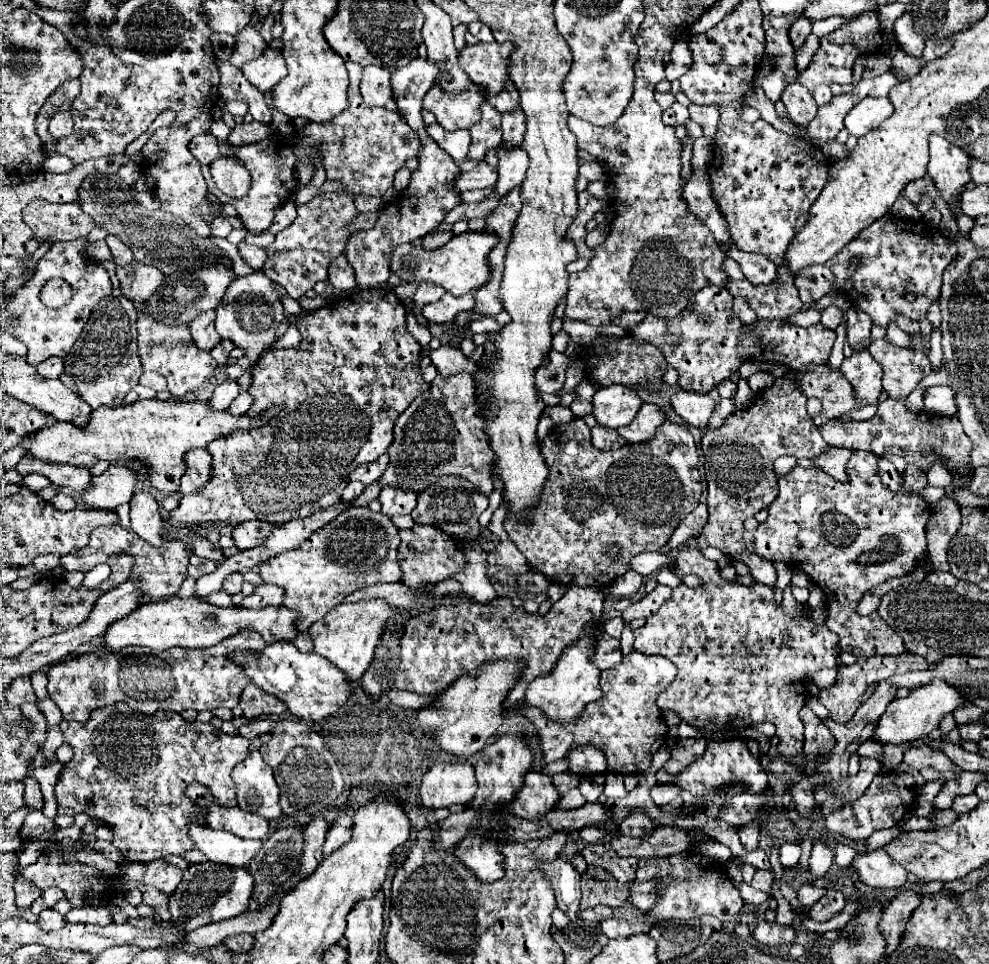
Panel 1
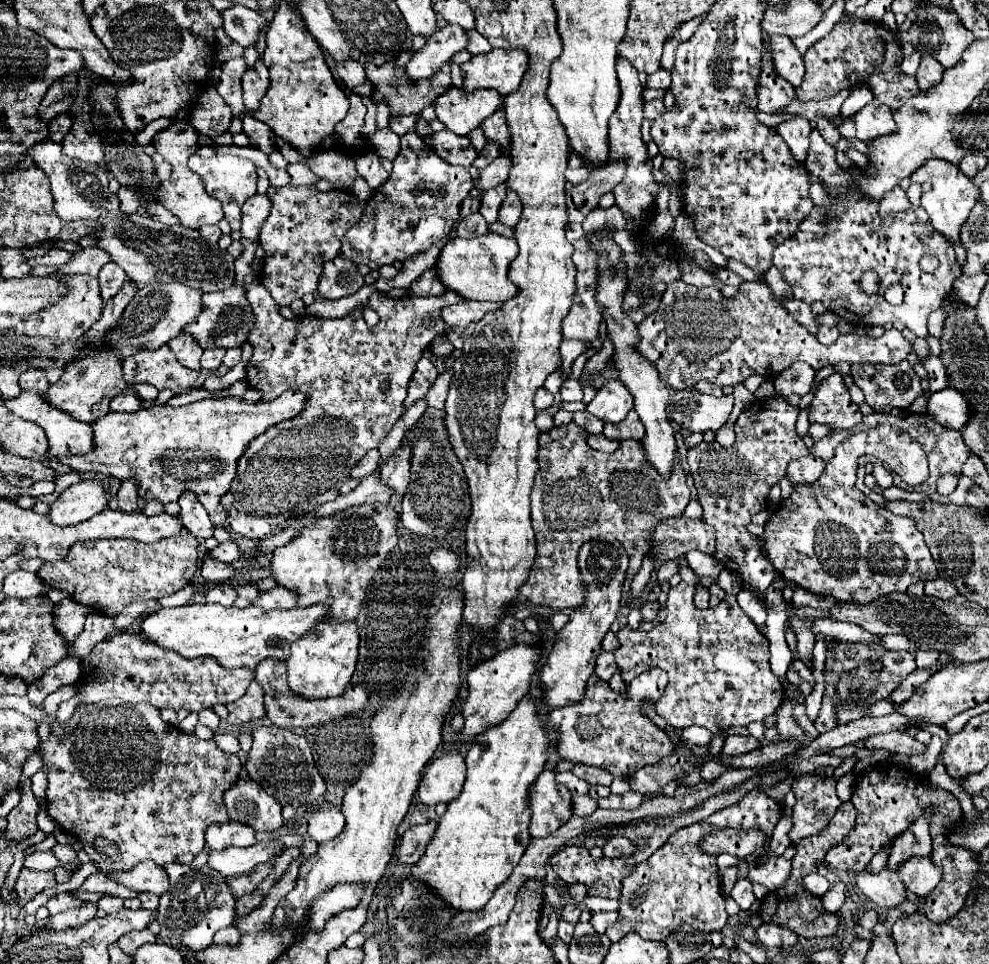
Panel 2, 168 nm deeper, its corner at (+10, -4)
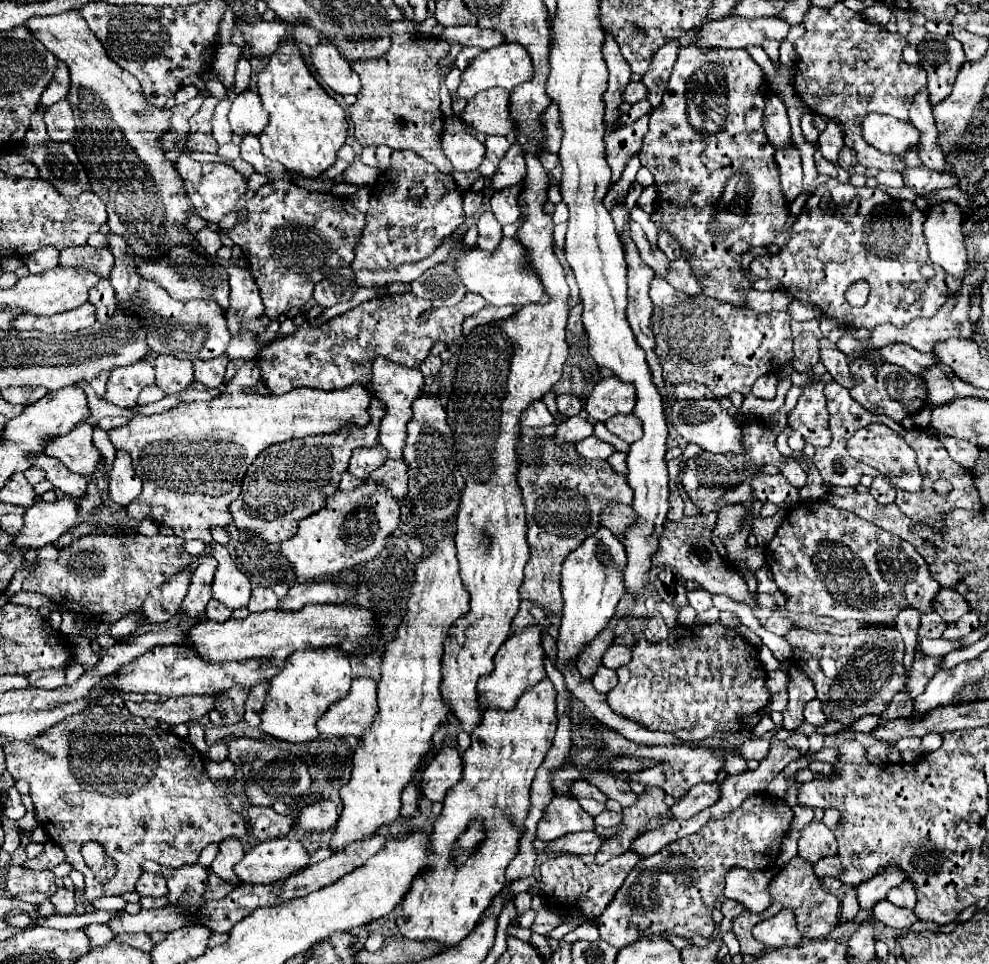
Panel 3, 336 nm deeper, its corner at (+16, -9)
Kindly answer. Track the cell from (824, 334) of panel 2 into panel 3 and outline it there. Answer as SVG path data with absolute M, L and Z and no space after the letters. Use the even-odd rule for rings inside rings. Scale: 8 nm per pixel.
M820 329L822 331L822 339L820 339L820 359L826 367L826 371L834 377L834 381L838 381L842 387L850 389L854 385L850 373L848 373L848 357L828 339L828 333L832 329Z

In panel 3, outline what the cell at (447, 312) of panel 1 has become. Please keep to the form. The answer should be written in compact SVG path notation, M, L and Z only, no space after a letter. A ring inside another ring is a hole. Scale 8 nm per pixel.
M486 305L480 313L468 317L462 323L462 331L468 333L468 331L472 331L478 325L484 325L484 323L490 323L490 321L498 321L498 319L504 319L504 317L510 317L516 311L518 311L518 307L490 307L490 305Z

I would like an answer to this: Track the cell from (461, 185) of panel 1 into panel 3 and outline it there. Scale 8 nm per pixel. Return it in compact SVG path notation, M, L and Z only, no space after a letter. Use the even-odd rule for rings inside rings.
M512 143L512 147L498 165L498 171L490 179L490 187L506 189L510 185L518 185L522 179L524 179L524 157L520 157L520 145Z

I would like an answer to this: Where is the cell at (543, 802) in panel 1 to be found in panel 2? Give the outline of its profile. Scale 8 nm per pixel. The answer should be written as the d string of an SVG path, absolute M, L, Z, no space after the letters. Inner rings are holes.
M544 770L530 790L530 806L532 806L532 822L530 836L546 838L556 832L562 824L566 824L572 816L570 812L572 794L564 784L556 782L552 770Z

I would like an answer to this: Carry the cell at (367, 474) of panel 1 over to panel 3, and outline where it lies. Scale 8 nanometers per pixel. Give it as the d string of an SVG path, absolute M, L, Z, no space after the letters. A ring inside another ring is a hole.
M374 445L372 449L356 449L356 453L350 459L350 467L348 471L360 479L368 479L368 475L378 469L384 461L386 461L386 453L384 447Z

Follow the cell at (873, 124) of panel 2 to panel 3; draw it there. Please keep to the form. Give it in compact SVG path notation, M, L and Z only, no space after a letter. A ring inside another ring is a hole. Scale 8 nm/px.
M868 113L862 121L864 141L882 153L902 153L916 145L920 139L918 129L912 123L888 117L882 113Z

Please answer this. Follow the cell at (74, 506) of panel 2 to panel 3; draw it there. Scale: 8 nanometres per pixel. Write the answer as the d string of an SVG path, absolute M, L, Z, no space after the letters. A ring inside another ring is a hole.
M60 497L54 503L36 501L28 507L24 515L24 527L18 537L14 537L16 545L22 547L44 547L54 543L62 533L72 529L78 523L80 507L70 497Z

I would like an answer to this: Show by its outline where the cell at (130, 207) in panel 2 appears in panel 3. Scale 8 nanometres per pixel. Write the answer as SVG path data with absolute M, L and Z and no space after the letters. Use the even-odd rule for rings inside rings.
M110 245L104 247L78 247L76 253L62 251L62 267L78 267L98 277L108 277L114 267L114 255L110 253Z

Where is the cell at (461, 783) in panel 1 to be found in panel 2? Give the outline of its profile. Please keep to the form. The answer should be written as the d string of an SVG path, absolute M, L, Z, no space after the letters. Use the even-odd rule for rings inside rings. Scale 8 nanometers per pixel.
M446 752L444 756L432 760L420 780L418 798L432 806L440 802L450 802L462 792L466 780L464 756L458 752Z

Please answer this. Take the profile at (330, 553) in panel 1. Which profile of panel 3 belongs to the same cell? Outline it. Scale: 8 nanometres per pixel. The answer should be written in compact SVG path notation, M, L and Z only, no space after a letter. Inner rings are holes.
M362 483L354 491L336 491L324 509L300 521L292 539L280 545L282 555L292 565L296 577L322 579L338 577L342 571L372 561L386 547L386 539L400 525L400 505L392 495L376 485Z

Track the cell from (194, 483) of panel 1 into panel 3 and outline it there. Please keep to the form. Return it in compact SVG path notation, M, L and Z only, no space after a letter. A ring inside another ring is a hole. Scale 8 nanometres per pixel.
M214 543L212 553L213 557L218 559L218 569L212 581L212 597L228 605L228 609L238 609L248 605L252 585L246 579L246 575L236 567L226 547Z

